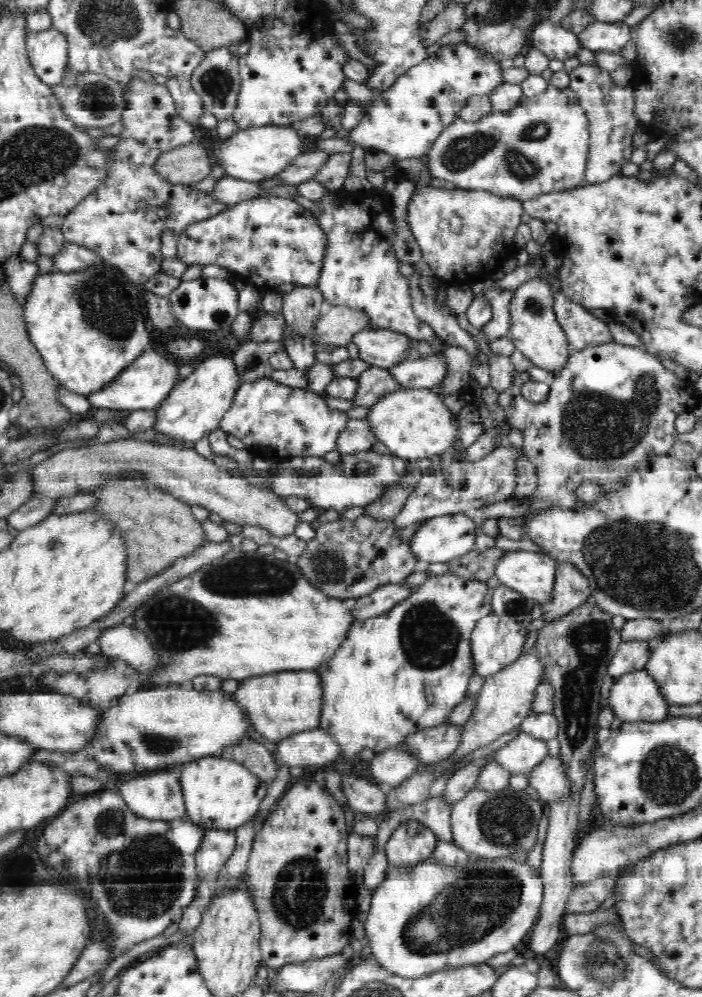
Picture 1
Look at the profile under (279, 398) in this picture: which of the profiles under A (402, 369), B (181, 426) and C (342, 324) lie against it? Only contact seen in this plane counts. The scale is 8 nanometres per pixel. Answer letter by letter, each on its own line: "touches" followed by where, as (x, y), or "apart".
A: apart
B: touches (229, 405)
C: apart

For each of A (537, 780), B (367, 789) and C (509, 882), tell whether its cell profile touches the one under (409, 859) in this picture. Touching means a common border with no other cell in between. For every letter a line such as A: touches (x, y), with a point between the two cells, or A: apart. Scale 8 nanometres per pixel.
A: apart
B: apart
C: touches (410, 867)

